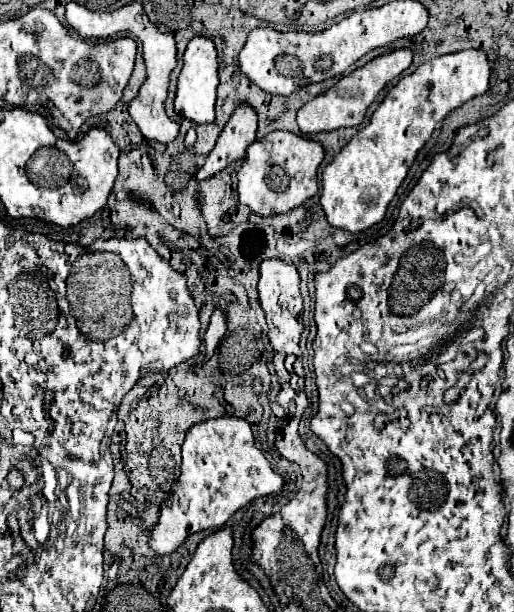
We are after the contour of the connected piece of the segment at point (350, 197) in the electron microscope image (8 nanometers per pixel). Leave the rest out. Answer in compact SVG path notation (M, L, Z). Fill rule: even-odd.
M482 50L444 54L404 76L374 110L370 124L358 130L324 168L320 204L328 224L348 232L360 232L378 224L432 130L448 112L482 96L488 90L488 80L490 66Z

